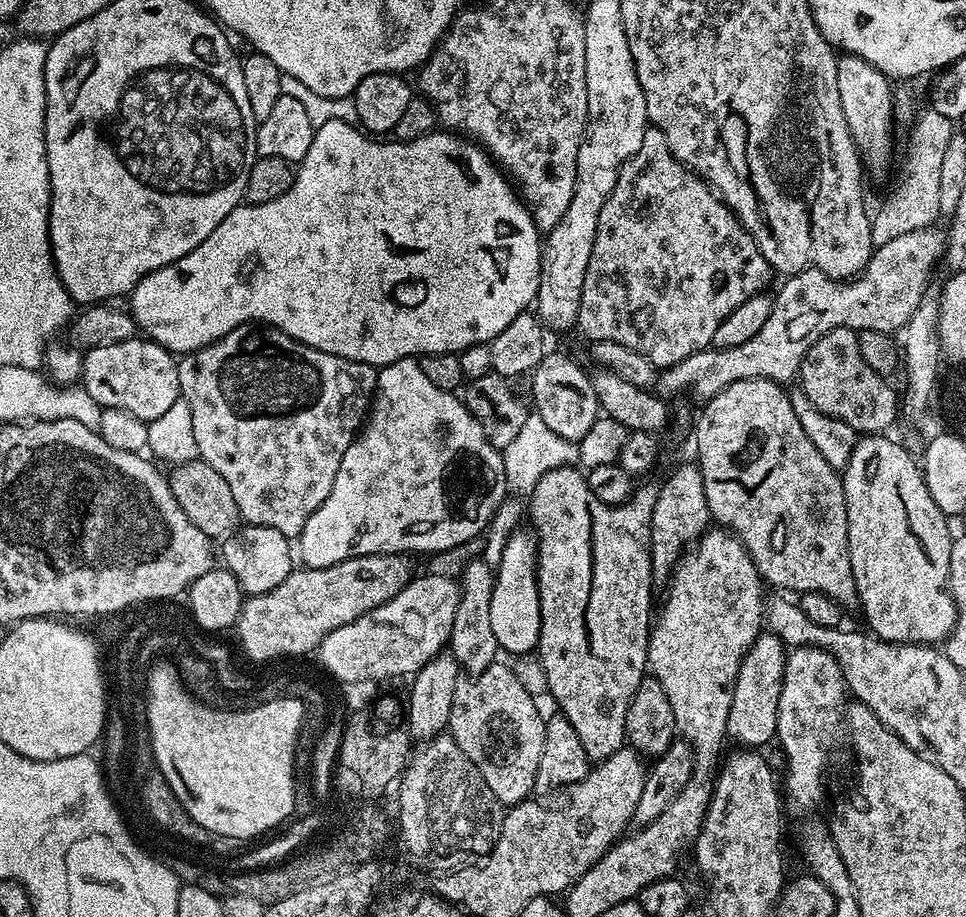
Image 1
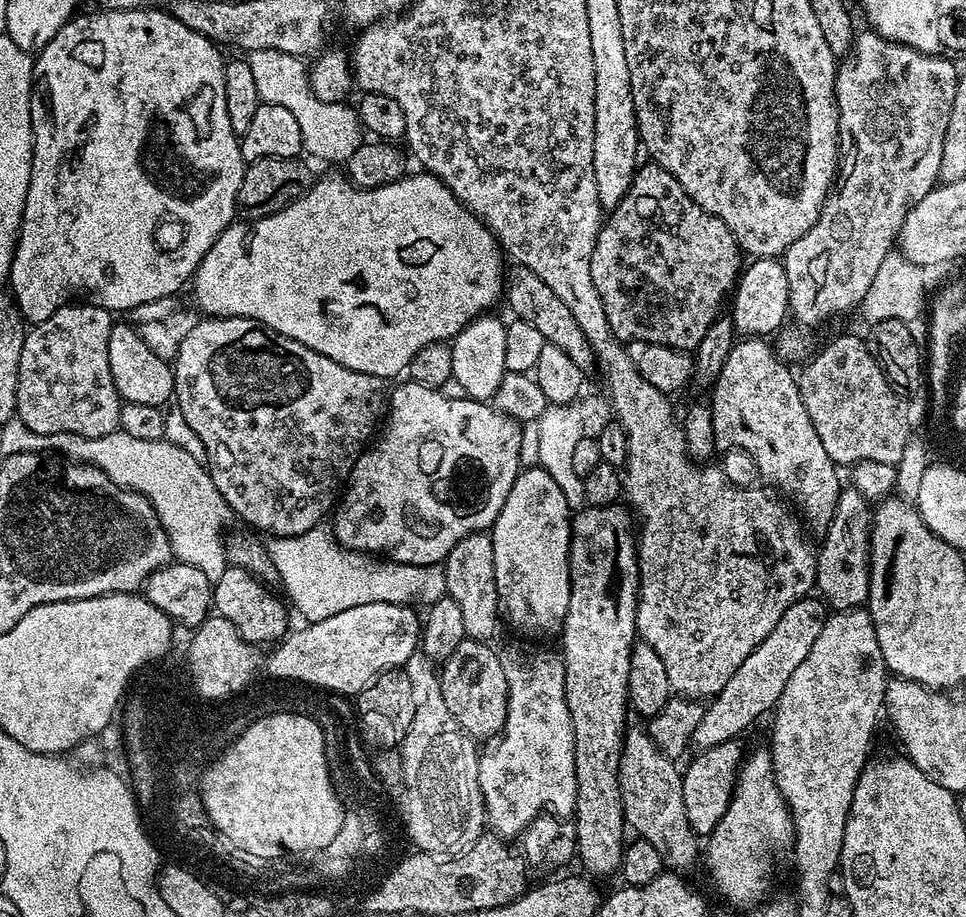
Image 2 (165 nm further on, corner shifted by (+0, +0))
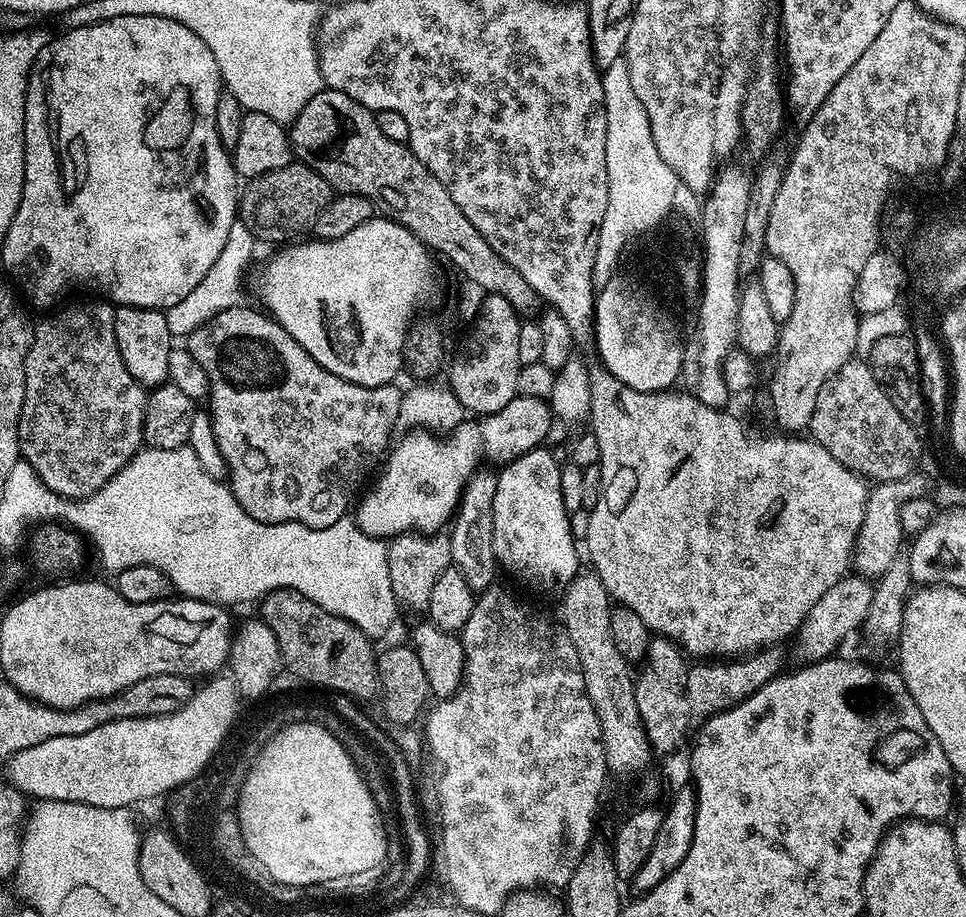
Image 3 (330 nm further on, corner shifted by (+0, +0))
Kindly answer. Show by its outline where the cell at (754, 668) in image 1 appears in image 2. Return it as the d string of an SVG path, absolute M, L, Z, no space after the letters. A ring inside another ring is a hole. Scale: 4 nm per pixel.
M739 739L727 740L718 746L697 751L696 757L682 772L682 802L686 802L686 818L696 832L697 837L707 838L722 822L722 814L732 801L732 793L736 791L736 777L746 759L746 748L740 745Z

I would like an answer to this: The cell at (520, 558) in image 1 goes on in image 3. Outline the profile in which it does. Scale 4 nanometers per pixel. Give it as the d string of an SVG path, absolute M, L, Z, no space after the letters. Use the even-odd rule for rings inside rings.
M544 446L531 448L528 452L523 452L521 456L517 456L516 459L507 461L507 463L501 467L504 469L499 469L498 490L494 494L494 522L492 523L492 533L494 534L494 554L496 555L496 563L503 569L503 571L505 568L510 575L517 576L518 579L525 580L526 583L533 584L534 587L541 588L544 592L552 592L555 588L557 591L563 589L564 585L570 583L570 581L576 577L576 573L581 567L581 564L580 556L576 553L577 541L572 534L570 513L565 510L564 503L562 502L562 484L560 482L560 470L562 464L561 461L556 461L546 449L547 447Z

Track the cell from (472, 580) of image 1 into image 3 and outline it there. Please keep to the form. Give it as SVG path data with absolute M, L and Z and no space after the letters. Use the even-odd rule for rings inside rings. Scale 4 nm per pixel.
M477 470L464 486L464 493L460 496L460 503L451 521L450 550L452 551L452 564L466 578L473 592L479 594L485 588L493 587L492 580L498 573L496 555L494 554L494 534L492 523L494 522L494 494L498 490L498 475L495 471L484 472Z

